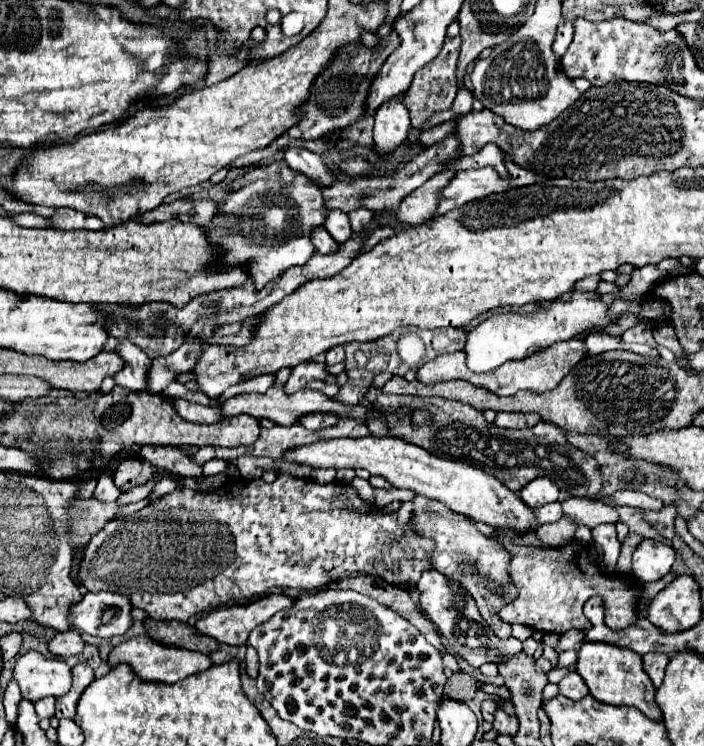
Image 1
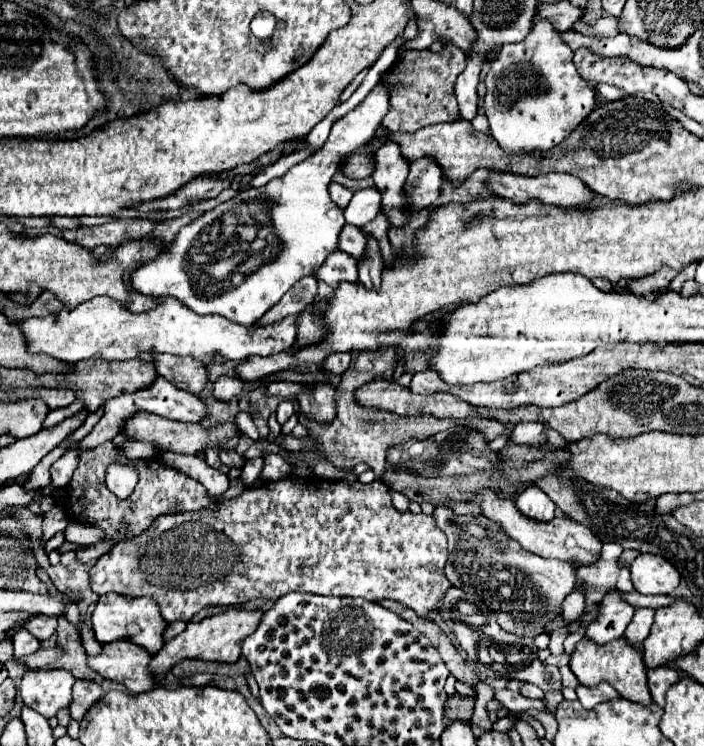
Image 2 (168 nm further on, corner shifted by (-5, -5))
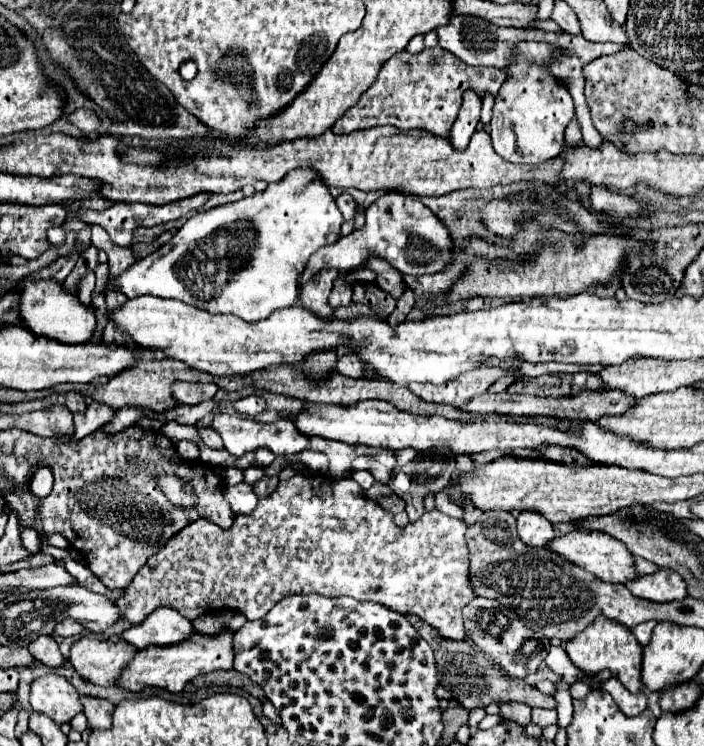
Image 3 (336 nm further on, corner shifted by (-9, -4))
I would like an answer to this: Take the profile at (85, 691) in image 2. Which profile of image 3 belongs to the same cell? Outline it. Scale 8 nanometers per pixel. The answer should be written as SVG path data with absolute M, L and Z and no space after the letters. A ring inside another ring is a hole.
M80 696L80 702L84 706L84 714L86 714L86 718L88 718L92 728L110 730L112 712L114 712L114 704L112 702L100 700L100 698L92 698L92 696Z

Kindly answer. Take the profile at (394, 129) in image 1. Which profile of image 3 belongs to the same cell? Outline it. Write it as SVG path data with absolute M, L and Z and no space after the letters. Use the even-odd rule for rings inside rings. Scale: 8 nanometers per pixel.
M386 192L366 210L366 224L362 230L354 230L352 234L340 238L334 246L324 246L318 250L318 254L310 256L310 262L300 276L300 286L304 286L322 268L356 270L358 266L364 266L372 256L386 260L402 274L436 274L444 270L446 254L452 254L452 248L454 238L446 224L416 196Z

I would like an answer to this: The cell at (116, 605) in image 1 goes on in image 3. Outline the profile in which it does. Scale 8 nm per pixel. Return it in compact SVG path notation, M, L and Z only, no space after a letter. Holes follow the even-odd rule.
M158 608L154 610L142 624L132 626L124 634L120 634L126 642L144 650L146 646L172 646L196 634L192 622L182 618L172 608Z

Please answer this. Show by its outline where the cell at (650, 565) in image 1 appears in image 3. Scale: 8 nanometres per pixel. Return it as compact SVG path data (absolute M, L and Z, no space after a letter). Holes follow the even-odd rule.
M658 570L656 574L642 576L638 580L628 582L626 588L636 598L658 602L658 604L682 600L688 596L684 580L678 574L674 574L674 570Z

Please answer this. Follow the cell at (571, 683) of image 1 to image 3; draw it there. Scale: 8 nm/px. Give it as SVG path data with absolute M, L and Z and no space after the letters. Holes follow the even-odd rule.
M610 678L610 680L602 682L600 688L606 690L608 694L612 694L616 706L618 706L626 716L638 716L638 714L646 708L646 696L644 696L644 692L632 694L632 692L626 690L616 678Z

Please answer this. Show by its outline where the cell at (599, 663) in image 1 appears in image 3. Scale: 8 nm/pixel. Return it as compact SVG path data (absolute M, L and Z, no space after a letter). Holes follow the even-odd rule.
M596 618L592 624L588 624L582 632L578 632L572 640L566 644L566 652L570 660L588 674L598 674L602 670L610 670L614 678L618 678L630 692L640 692L640 672L642 672L642 646L634 638L626 626L618 626L618 622L610 622L608 618Z

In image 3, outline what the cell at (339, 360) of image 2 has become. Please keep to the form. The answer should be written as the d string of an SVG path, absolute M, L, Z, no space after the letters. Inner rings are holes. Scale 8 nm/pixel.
M352 354L340 356L340 358L338 358L338 364L336 364L336 370L338 370L340 374L344 374L344 376L350 376L350 378L360 378L360 376L364 376L364 366L362 366L362 362L360 362L356 356L352 356Z

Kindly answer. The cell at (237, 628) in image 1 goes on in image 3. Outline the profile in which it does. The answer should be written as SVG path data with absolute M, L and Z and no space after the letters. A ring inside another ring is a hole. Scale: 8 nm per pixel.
M224 632L220 636L194 634L190 640L180 642L176 646L146 646L144 650L138 650L132 662L126 664L126 670L122 670L122 674L118 676L116 686L130 692L142 692L144 688L164 688L172 694L178 694L188 682L192 682L200 674L208 674L214 670L230 670L232 660L232 632Z

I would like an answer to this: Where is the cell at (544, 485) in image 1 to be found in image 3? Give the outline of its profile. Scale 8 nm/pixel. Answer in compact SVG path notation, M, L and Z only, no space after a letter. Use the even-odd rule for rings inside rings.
M522 512L518 516L518 536L526 546L542 548L554 538L554 526L538 512Z

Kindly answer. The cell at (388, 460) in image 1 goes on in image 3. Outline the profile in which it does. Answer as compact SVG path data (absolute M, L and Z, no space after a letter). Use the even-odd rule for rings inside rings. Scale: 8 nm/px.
M572 530L560 538L554 538L548 544L550 550L556 550L558 554L562 554L566 560L582 566L584 570L596 574L598 578L606 580L606 582L614 582L614 584L626 584L628 580L638 578L638 572L634 568L634 556L626 550L626 546L622 546L622 542L614 540L612 536L604 534L604 532L596 532L596 530Z

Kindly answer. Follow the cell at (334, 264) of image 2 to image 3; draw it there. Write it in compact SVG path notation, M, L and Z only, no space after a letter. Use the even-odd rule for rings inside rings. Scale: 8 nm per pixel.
M342 272L334 282L328 302L332 308L338 308L338 306L348 306L350 298L352 298L352 286L346 282L346 272Z

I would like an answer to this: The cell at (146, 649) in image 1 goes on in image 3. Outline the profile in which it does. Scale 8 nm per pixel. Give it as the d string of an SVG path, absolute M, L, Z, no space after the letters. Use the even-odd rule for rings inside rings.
M88 634L72 644L68 662L92 684L112 686L136 652L138 650L122 642L122 638Z

